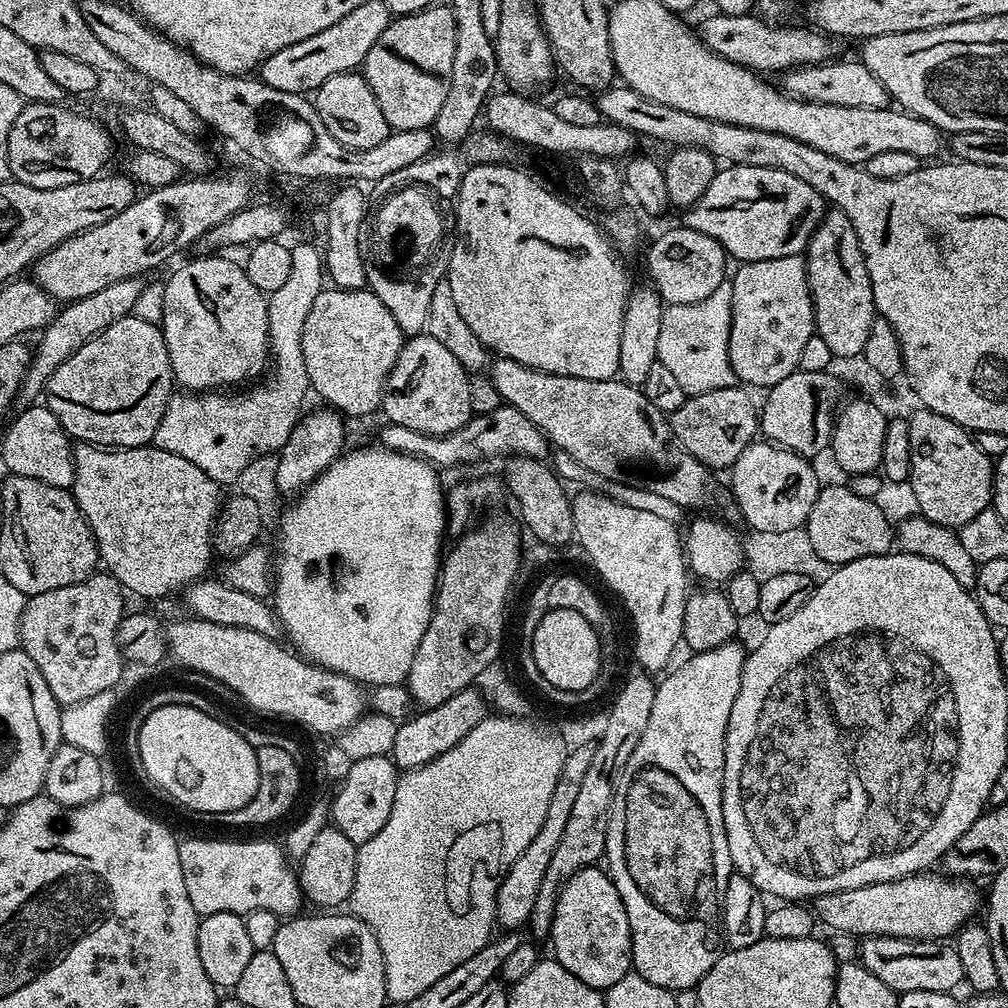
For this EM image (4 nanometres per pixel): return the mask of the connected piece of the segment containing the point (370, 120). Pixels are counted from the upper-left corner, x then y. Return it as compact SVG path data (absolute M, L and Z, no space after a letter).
M359 71L334 74L334 78L326 78L322 86L314 93L314 107L322 118L326 130L342 146L354 152L365 152L390 135L388 123L382 118L382 112Z

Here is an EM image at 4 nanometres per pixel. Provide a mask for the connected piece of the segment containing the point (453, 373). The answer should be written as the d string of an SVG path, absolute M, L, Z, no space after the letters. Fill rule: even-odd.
M421 334L405 339L398 358L388 375L384 386L382 413L389 424L406 426L427 436L445 436L462 426L466 426L474 413L470 396L474 384L468 381L470 373L462 361L454 356L433 336Z

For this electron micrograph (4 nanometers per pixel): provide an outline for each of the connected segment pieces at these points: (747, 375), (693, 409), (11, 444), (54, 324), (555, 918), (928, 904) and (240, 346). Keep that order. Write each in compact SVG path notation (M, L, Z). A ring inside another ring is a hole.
M799 255L783 256L782 258L774 258L773 260L749 260L741 263L737 268L740 269L737 270L736 277L731 277L730 280L732 286L732 329L730 330L730 346L728 347L730 366L734 370L736 379L741 385L751 386L753 389L756 387L761 388L761 390L767 390L773 388L778 382L782 382L782 378L786 378L790 373L797 371L798 354L802 354L805 343L814 334L812 294L808 288L808 276L805 272L805 257Z
M744 386L710 390L706 394L687 397L684 405L671 413L674 434L689 448L690 454L711 470L731 469L732 464L758 436L758 404L748 397Z
M32 406L18 417L4 436L4 464L14 476L34 478L50 486L71 489L76 479L72 461L73 445L58 418L47 406ZM40 407L40 408L36 408Z
M131 276L106 286L106 290L100 290L98 294L92 294L90 298L65 303L39 333L40 341L34 344L28 373L20 383L19 399L21 401L32 400L28 402L39 401L36 399L39 396L41 399L45 395L48 379L54 374L54 370L58 366L62 366L62 362L66 362L66 358L75 354L91 336L98 335L102 330L106 330L106 326L118 322L118 318L132 315L134 302L138 302L138 294L142 294L144 285L145 281L141 277Z
M593 866L578 870L562 885L552 915L551 944L551 955L558 963L566 970L570 970L574 978L586 982L586 986L597 990L606 990L614 986L614 982L621 980L632 968L632 931L626 918L626 906L614 886L612 877L603 867Z
M920 871L900 880L886 880L877 884L858 886L841 892L827 892L825 896L815 897L816 916L833 932L845 931L857 938L870 936L897 936L907 940L938 940L955 937L956 933L973 919L976 907L981 907L982 896L976 893L976 888L968 878L945 878L928 876L927 871Z
M204 254L201 260L192 260L189 264L184 264L169 280L164 284L164 318L162 321L162 331L164 333L164 341L166 342L166 350L170 354L170 366L172 367L172 375L175 383L180 384L181 389L191 390L193 393L200 394L205 390L224 390L227 384L240 384L243 380L252 380L264 368L264 363L270 360L270 317L268 315L268 302L265 293L258 290L258 286L254 286L254 282L250 282L247 271L243 267L240 268L232 260L227 260L224 254Z

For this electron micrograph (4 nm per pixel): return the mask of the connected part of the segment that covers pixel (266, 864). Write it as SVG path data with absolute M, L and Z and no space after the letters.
M181 839L179 846L186 894L190 894L190 902L194 902L194 910L198 913L247 914L263 910L292 914L302 901L297 873L277 841L275 844L272 840Z

